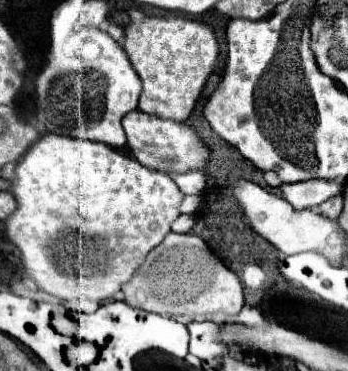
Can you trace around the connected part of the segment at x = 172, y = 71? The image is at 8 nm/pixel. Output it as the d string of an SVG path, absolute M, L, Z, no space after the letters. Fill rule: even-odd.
M145 17L141 23L127 25L123 47L127 49L127 55L143 81L139 109L161 119L173 119L181 123L187 121L197 105L197 99L207 83L207 77L213 73L219 59L219 45L213 29L205 23L185 17Z

